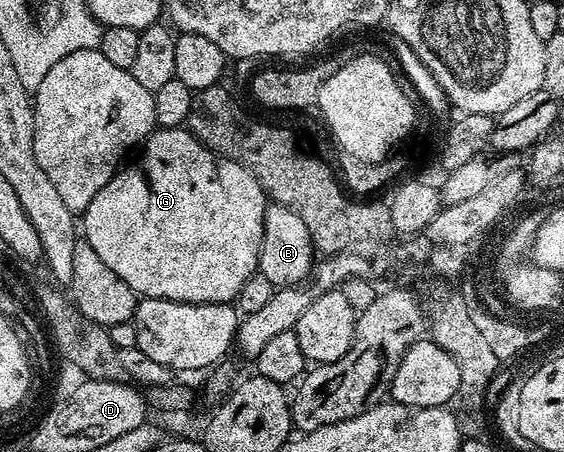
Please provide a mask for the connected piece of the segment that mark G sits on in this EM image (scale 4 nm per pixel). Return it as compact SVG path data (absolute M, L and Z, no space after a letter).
M185 128L154 129L153 133L145 139L143 149L137 156L137 162L131 163L130 161L124 168L118 169L113 179L101 189L99 196L95 196L95 200L91 200L91 204L83 212L84 241L89 242L91 248L95 248L95 253L99 255L99 260L103 260L103 264L107 264L107 268L111 268L111 272L115 272L115 276L119 276L119 280L123 280L141 298L166 298L172 302L198 304L203 302L232 303L237 297L239 288L243 288L243 284L247 284L252 274L258 273L259 270L257 261L263 240L263 220L267 205L267 195L259 184L259 180L255 180L253 173L240 166L235 160L222 158L221 155L216 154Z

